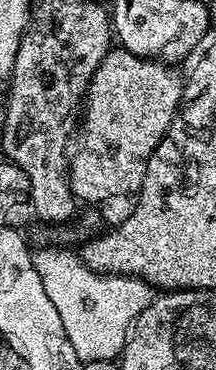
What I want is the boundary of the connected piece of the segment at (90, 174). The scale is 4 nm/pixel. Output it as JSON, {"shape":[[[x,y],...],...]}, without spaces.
{"shape":[[[112,47],[105,55],[105,59],[101,59],[101,63],[97,67],[95,74],[91,76],[91,81],[87,84],[86,96],[89,100],[85,105],[85,113],[87,109],[87,122],[82,122],[81,137],[83,133],[83,142],[79,145],[79,150],[74,150],[73,156],[69,161],[69,176],[71,179],[71,192],[75,194],[76,198],[83,203],[99,203],[95,201],[111,201],[114,197],[123,197],[126,193],[130,195],[138,194],[139,188],[143,186],[145,179],[145,167],[149,163],[149,159],[153,155],[153,151],[158,147],[160,139],[167,134],[167,128],[171,126],[171,121],[175,114],[179,112],[180,104],[183,100],[183,86],[185,84],[184,74],[179,74],[178,68],[172,67],[170,64],[164,63],[158,59],[150,57],[138,57],[137,55],[124,49],[122,47]]]}

